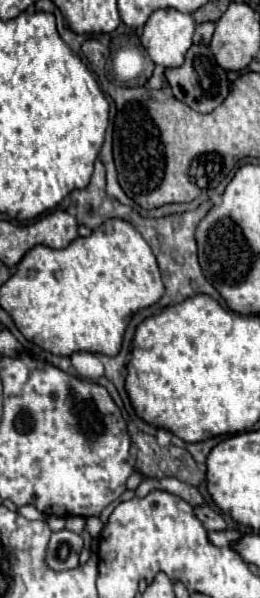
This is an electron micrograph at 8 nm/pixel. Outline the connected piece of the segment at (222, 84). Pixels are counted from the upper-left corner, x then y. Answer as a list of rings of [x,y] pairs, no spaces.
[[[193,45],[185,55],[185,63],[181,67],[165,69],[165,77],[167,77],[167,83],[171,85],[173,95],[199,113],[211,113],[229,95],[227,73],[217,65],[213,53],[205,45]]]

